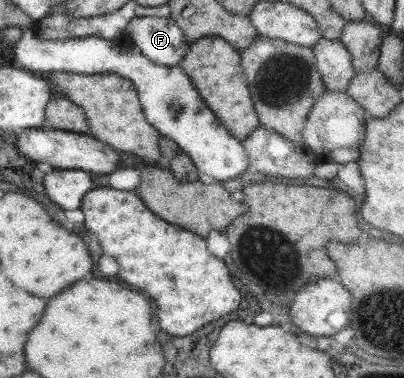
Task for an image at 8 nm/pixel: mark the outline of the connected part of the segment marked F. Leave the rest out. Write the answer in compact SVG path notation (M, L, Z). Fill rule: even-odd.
M169 16L134 17L126 24L123 34L132 39L148 60L166 67L178 65L190 47L180 28Z

